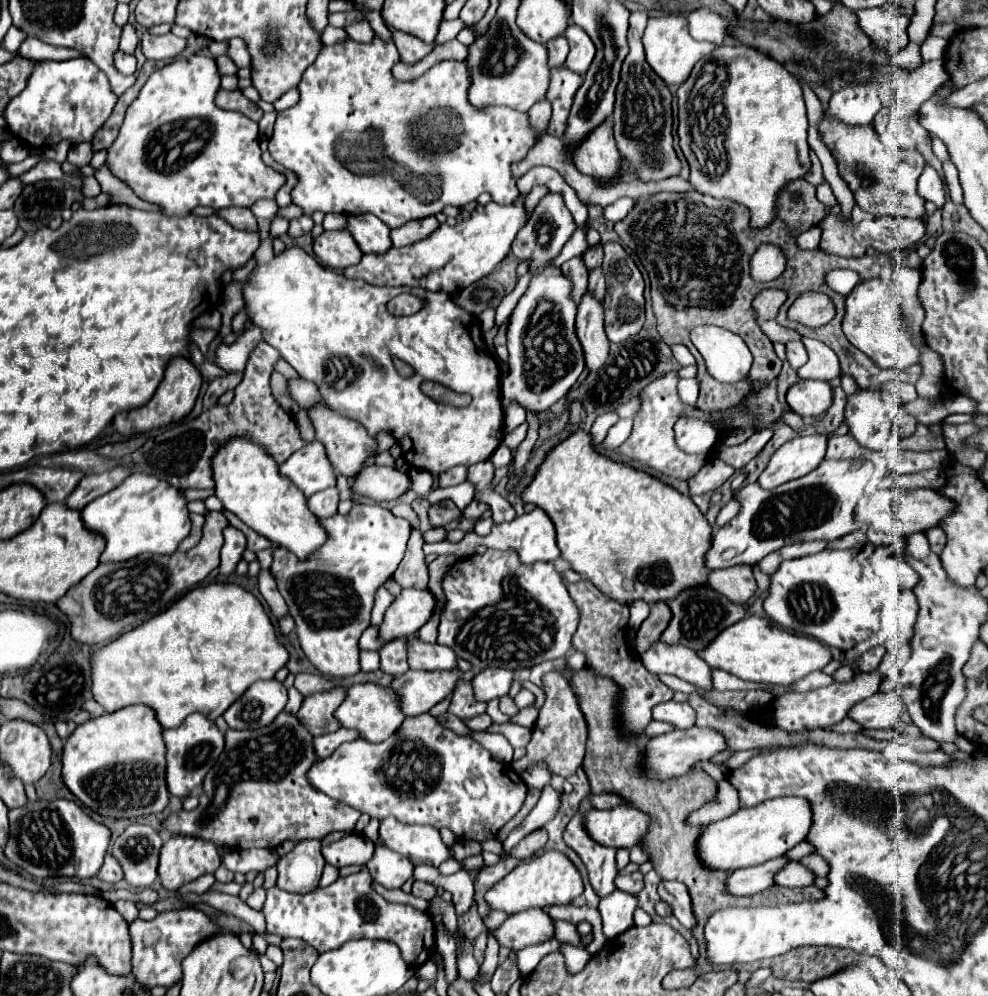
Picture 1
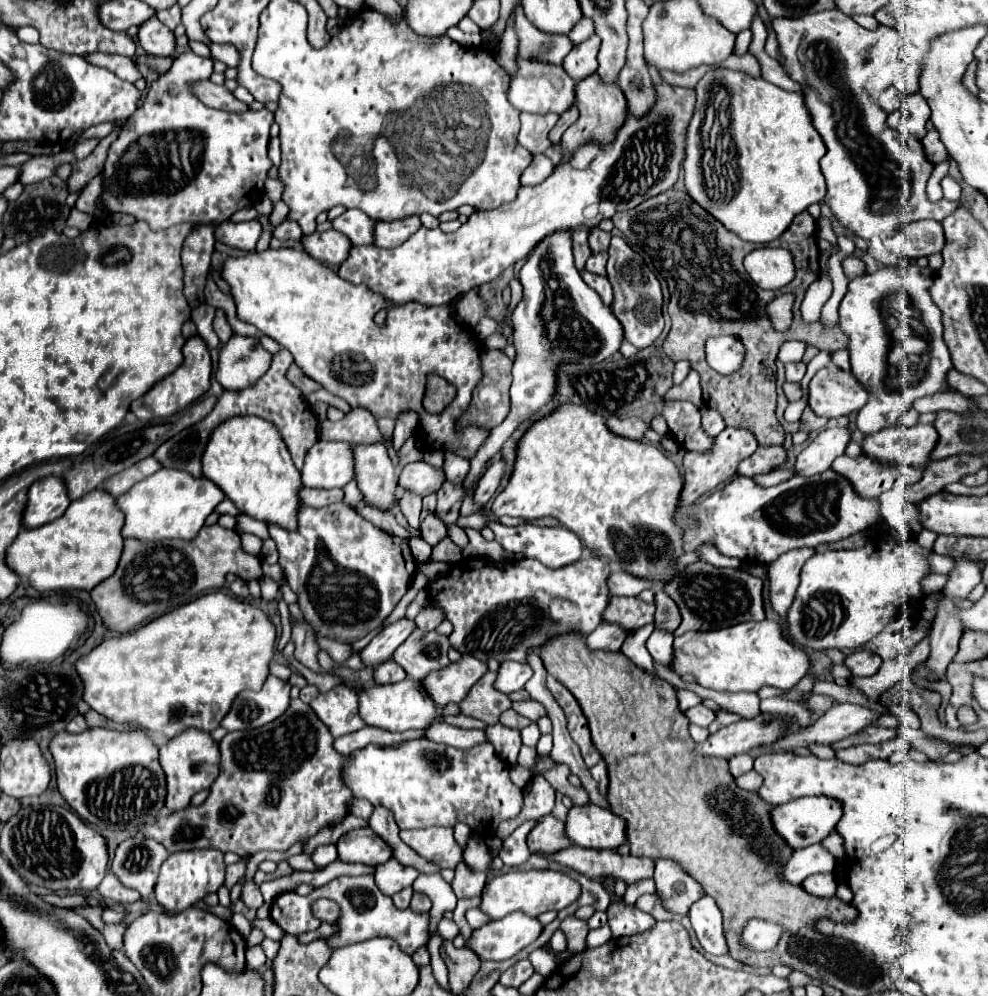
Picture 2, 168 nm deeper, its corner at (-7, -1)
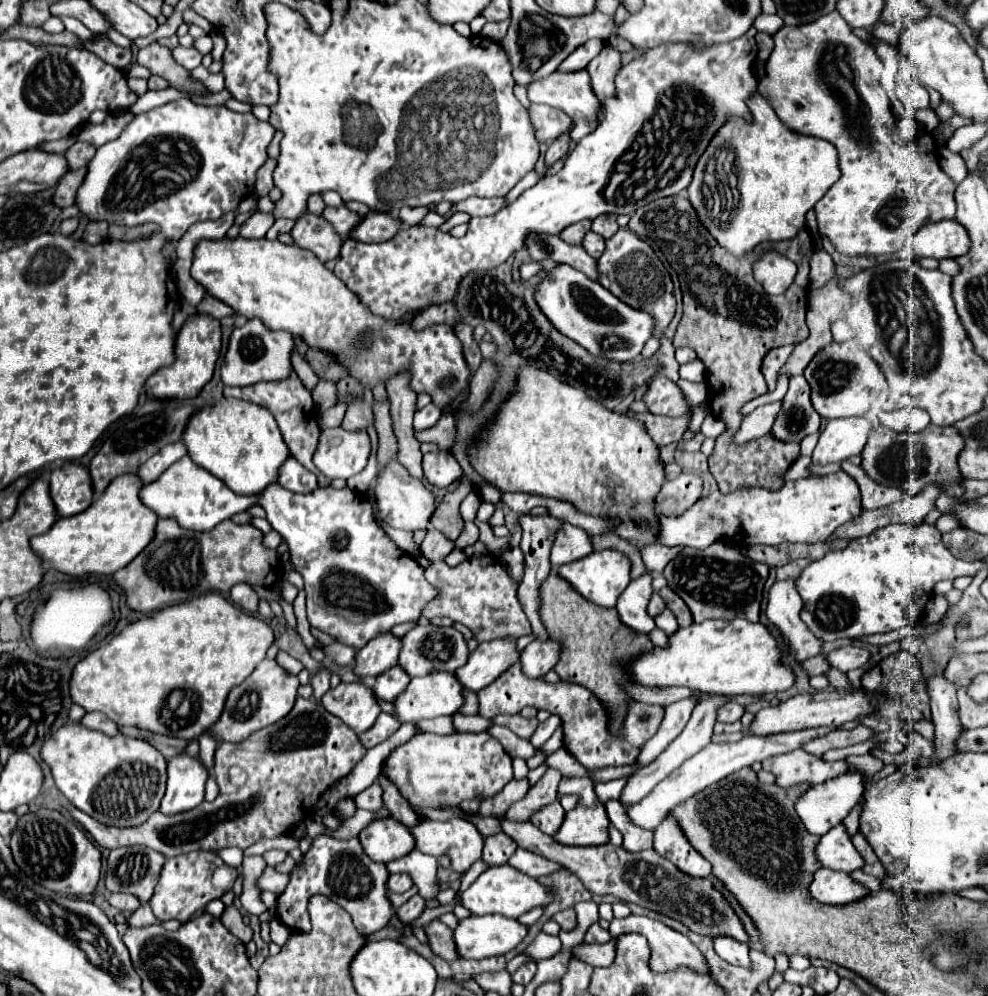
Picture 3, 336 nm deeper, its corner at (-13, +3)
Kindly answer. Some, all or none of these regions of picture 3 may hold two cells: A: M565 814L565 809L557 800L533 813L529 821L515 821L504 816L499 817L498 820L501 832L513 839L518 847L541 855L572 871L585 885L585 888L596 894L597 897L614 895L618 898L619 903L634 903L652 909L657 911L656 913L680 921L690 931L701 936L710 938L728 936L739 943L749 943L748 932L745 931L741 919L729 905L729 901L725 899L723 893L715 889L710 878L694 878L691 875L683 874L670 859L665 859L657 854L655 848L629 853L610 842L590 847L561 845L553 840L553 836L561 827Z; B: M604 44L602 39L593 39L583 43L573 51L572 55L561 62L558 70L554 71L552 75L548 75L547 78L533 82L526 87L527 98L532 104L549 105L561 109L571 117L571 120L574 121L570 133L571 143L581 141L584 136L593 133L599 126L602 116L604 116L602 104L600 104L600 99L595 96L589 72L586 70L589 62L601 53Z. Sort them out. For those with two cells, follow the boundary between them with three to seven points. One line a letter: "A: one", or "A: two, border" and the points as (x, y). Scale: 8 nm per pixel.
A: two, border (528, 821), (540, 829), (552, 836)
B: two, border (585, 69), (580, 68), (569, 72), (557, 70)

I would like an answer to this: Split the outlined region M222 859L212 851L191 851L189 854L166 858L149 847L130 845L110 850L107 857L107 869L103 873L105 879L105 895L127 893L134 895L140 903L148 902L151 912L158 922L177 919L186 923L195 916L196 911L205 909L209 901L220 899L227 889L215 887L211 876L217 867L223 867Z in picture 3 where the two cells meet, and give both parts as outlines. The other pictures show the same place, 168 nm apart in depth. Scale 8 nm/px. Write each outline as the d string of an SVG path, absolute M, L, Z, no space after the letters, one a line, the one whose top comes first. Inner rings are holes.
M130 845L110 850L107 857L107 869L103 873L105 879L105 895L127 893L134 895L140 903L149 902L154 893L159 874L161 874L162 865L166 857L163 857L158 851L143 847L142 845Z
M191 851L189 854L178 855L178 857L166 858L162 865L159 880L154 887L153 896L149 899L151 912L158 919L158 922L166 922L171 919L177 919L181 923L186 923L189 918L195 916L196 911L205 909L209 901L220 899L227 892L227 889L215 887L211 883L211 876L217 867L223 867L222 859L212 851Z

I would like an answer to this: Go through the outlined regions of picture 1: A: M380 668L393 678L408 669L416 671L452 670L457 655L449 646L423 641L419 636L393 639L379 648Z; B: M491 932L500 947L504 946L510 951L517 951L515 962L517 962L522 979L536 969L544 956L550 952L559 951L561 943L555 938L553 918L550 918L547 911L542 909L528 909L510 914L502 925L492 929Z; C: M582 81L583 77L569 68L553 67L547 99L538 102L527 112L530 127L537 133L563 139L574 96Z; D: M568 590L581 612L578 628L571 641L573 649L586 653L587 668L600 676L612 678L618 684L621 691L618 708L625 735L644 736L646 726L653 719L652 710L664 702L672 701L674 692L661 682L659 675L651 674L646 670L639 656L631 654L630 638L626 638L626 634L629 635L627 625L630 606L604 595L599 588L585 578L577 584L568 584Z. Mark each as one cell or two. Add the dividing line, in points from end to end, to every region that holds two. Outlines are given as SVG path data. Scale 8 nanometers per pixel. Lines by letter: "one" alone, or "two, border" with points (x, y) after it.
A: two, border (405, 639), (404, 646), (407, 650), (406, 660), (409, 668)
B: two, border (554, 937), (552, 936), (547, 940), (516, 950)
C: two, border (547, 98), (551, 106), (551, 114), (546, 127), (546, 133)
D: one

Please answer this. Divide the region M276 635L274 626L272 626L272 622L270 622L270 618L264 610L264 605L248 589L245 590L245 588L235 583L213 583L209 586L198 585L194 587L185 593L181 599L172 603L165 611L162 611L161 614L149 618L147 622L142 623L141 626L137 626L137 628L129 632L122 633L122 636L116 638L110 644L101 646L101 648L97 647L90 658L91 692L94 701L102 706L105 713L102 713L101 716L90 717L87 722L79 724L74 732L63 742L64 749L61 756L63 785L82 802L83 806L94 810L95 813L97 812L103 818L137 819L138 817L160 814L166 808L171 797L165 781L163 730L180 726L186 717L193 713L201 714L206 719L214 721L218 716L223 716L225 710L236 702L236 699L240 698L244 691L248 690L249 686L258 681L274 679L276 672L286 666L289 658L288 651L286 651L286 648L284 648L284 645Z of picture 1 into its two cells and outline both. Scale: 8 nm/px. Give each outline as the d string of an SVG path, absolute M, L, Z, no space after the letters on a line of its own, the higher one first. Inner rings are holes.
M213 583L209 586L198 585L185 593L181 599L172 603L172 605L165 609L165 611L162 611L161 614L149 618L147 622L142 623L141 626L137 626L137 628L129 632L122 633L122 636L116 638L116 640L113 640L110 644L101 646L101 648L96 648L95 653L92 653L90 658L92 697L97 704L102 706L105 713L116 712L116 710L135 704L144 705L153 710L156 721L163 730L180 726L186 717L193 713L201 714L205 716L206 719L214 721L218 716L223 716L225 710L236 702L236 699L240 698L240 696L244 694L244 691L248 690L249 686L252 686L252 684L258 681L274 679L276 672L278 672L280 668L286 666L289 654L276 635L274 626L272 626L272 622L270 622L270 618L264 610L264 605L259 599L252 595L248 589L245 590L245 588L235 583Z
M141 704L90 717L63 742L63 785L83 806L103 818L137 819L160 814L171 797L165 781L162 733L153 710Z

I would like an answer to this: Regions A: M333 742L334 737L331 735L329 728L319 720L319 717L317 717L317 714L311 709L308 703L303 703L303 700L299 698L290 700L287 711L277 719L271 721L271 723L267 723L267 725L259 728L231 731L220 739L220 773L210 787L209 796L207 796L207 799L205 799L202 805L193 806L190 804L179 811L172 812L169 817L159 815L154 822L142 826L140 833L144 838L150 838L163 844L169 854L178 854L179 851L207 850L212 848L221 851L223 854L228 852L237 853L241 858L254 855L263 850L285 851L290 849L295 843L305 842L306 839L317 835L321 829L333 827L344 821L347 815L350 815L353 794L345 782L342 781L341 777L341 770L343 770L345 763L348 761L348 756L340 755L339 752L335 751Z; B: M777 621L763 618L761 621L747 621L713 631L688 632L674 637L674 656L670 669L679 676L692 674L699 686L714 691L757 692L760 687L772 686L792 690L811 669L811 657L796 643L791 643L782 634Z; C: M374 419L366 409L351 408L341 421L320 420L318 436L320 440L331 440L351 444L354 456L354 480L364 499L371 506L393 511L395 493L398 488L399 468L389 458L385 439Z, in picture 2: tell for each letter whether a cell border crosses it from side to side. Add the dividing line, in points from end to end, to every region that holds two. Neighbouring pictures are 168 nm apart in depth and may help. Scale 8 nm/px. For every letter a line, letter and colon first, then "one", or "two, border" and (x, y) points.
A: one
B: one
C: two, border (384, 442), (353, 442), (351, 444)

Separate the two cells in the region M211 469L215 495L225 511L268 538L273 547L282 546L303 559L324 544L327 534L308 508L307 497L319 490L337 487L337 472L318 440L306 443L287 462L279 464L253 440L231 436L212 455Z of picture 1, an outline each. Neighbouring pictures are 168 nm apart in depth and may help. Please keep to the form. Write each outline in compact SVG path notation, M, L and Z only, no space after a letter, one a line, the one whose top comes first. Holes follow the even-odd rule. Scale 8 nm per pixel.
M231 436L212 455L211 469L215 495L225 511L268 538L273 547L282 546L303 559L324 544L327 534L308 508L307 496L290 478L281 474L276 459L253 440Z
M315 439L296 450L287 462L279 464L279 469L307 497L319 490L337 487L337 472L324 446Z

